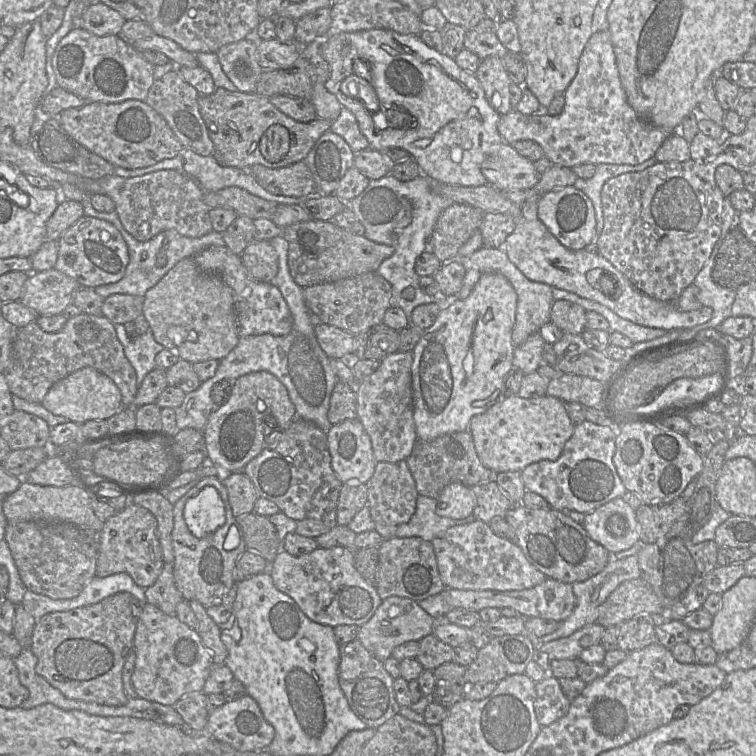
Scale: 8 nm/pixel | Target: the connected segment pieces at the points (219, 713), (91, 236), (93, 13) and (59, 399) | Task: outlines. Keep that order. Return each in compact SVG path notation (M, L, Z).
M249 694L232 701L226 701L211 711L206 731L215 739L225 742L239 751L266 749L275 736L274 727L265 719L259 704Z
M83 216L57 239L58 257L54 269L75 279L83 287L95 289L121 280L129 263L129 251L119 230L110 222Z
M95 1L85 8L80 17L80 27L98 37L120 36L125 22L119 12L100 1Z
M92 367L81 368L56 382L41 404L51 413L78 424L88 420L107 420L124 408L121 392L116 384Z

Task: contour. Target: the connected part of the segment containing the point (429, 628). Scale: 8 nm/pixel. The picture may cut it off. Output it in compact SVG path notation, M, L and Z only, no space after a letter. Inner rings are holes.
M391 596L382 600L371 619L360 626L358 639L374 657L384 662L397 646L407 641L420 641L434 633L435 626L436 620L422 609L418 602Z

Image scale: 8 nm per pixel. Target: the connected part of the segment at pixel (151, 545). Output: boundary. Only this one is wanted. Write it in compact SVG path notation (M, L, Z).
M130 502L121 512L103 523L99 533L96 576L106 577L125 572L137 585L146 589L156 582L163 565L157 520L149 510Z

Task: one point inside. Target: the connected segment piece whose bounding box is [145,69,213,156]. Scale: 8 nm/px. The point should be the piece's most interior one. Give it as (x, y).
(171, 96)

